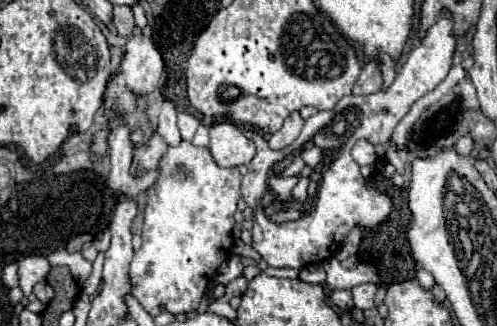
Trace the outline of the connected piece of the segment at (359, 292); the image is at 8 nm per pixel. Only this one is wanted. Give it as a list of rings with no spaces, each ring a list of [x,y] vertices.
[[[361,284],[361,286],[351,288],[355,306],[357,306],[359,310],[371,310],[371,308],[375,308],[375,302],[373,302],[375,290],[377,290],[375,284]]]

